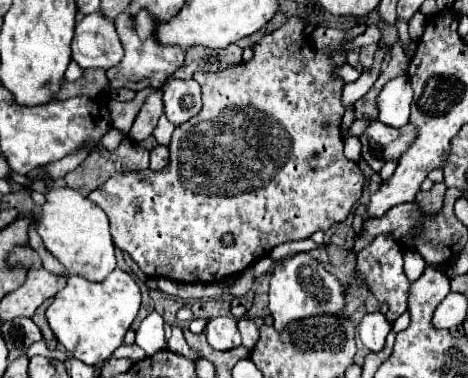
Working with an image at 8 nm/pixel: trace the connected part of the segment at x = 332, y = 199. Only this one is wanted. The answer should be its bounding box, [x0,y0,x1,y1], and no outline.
[89,17,363,283]

